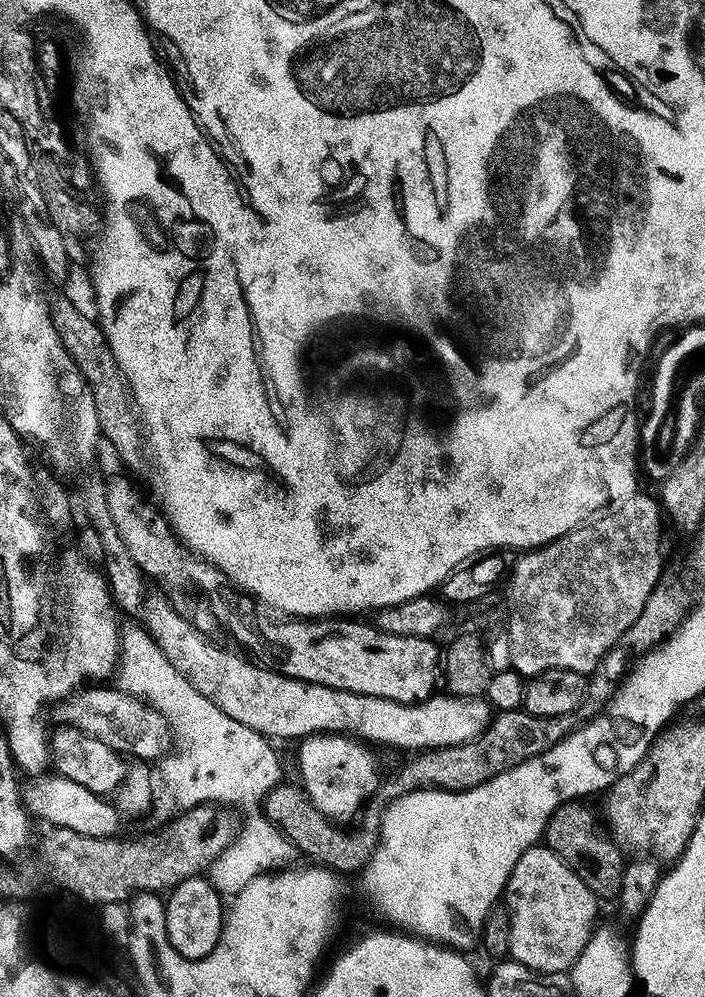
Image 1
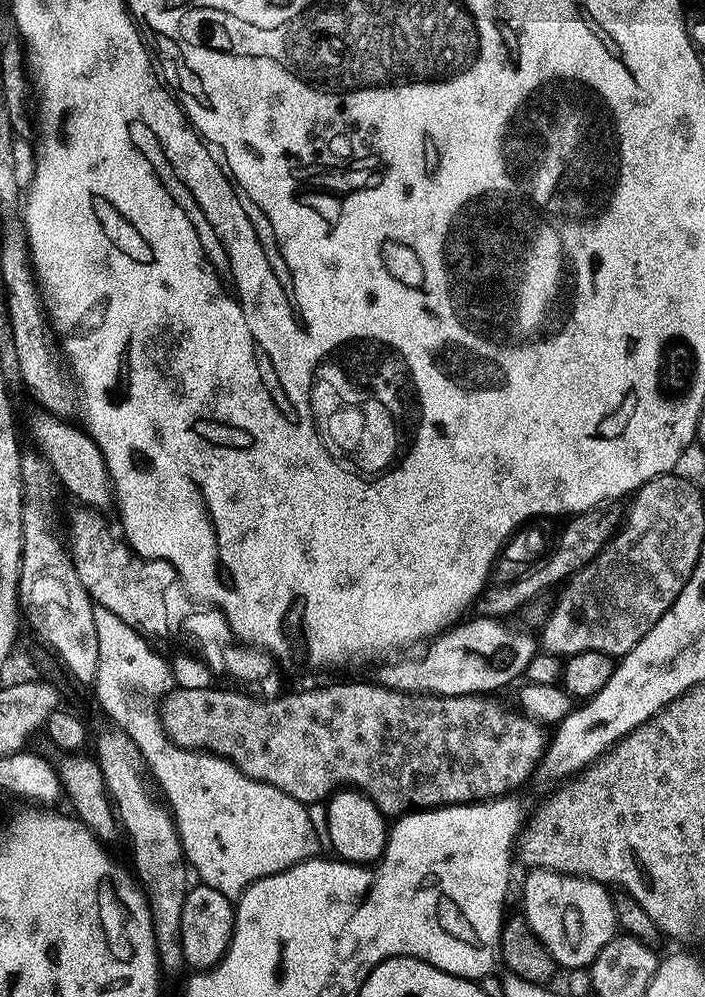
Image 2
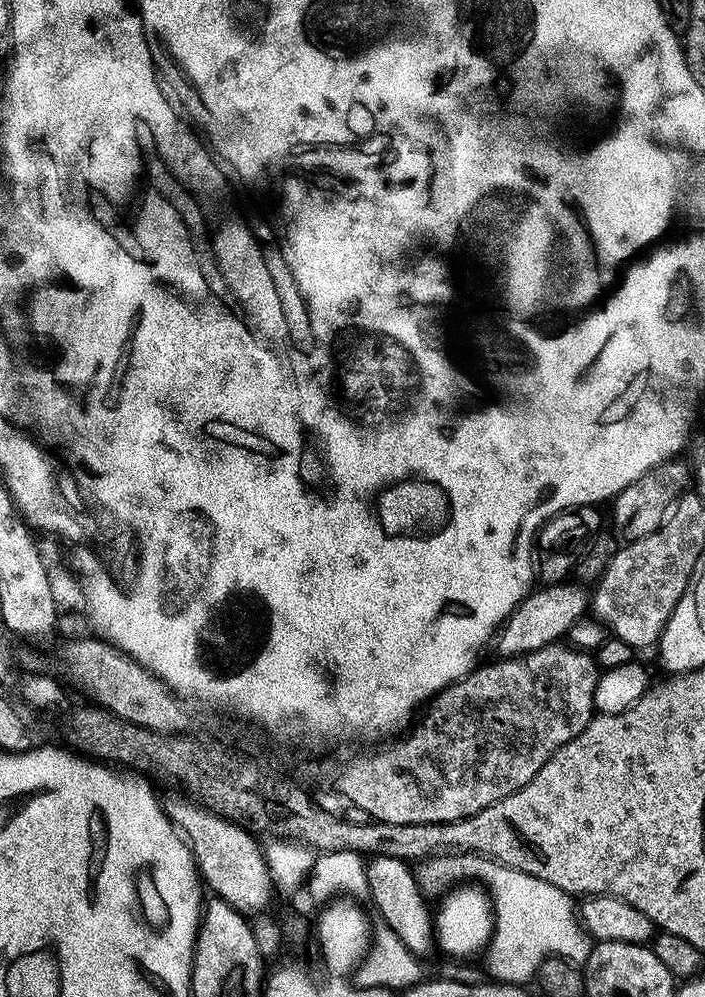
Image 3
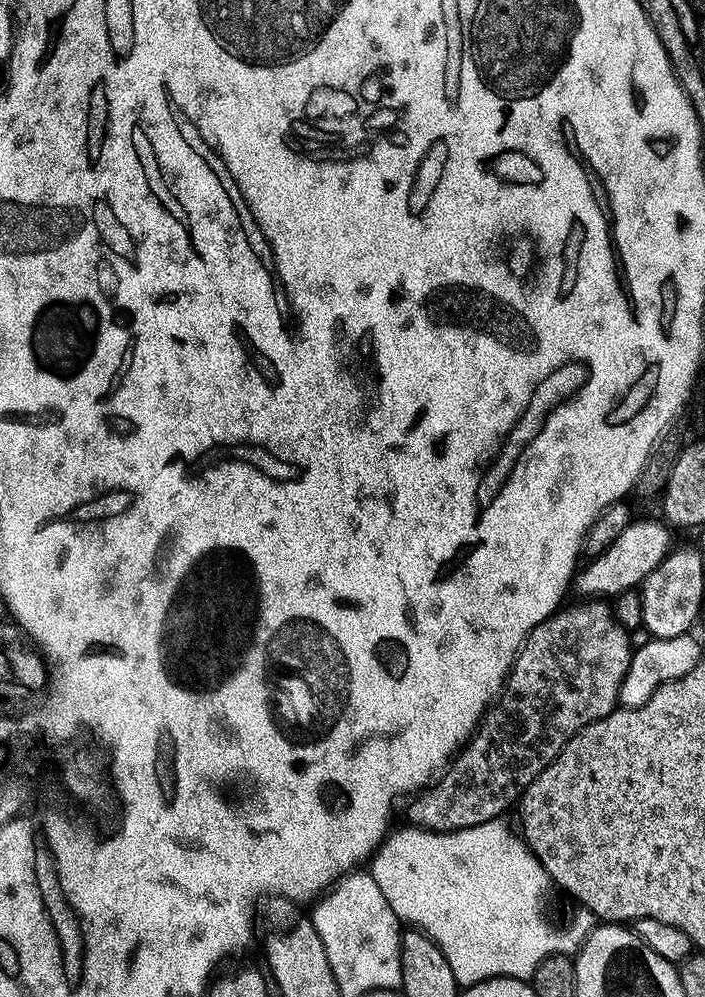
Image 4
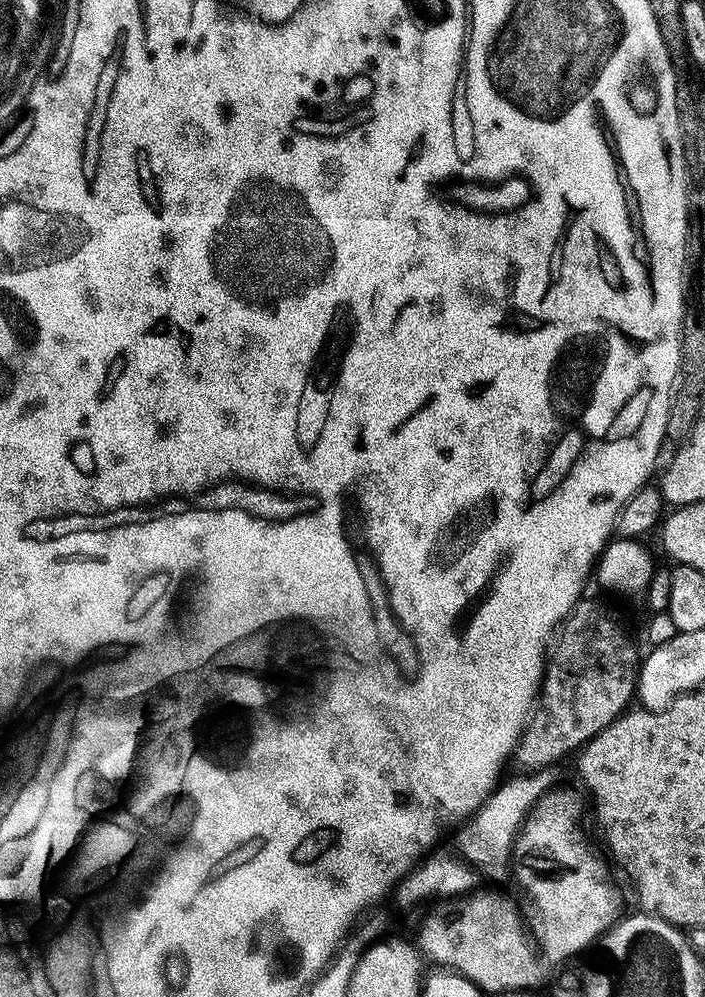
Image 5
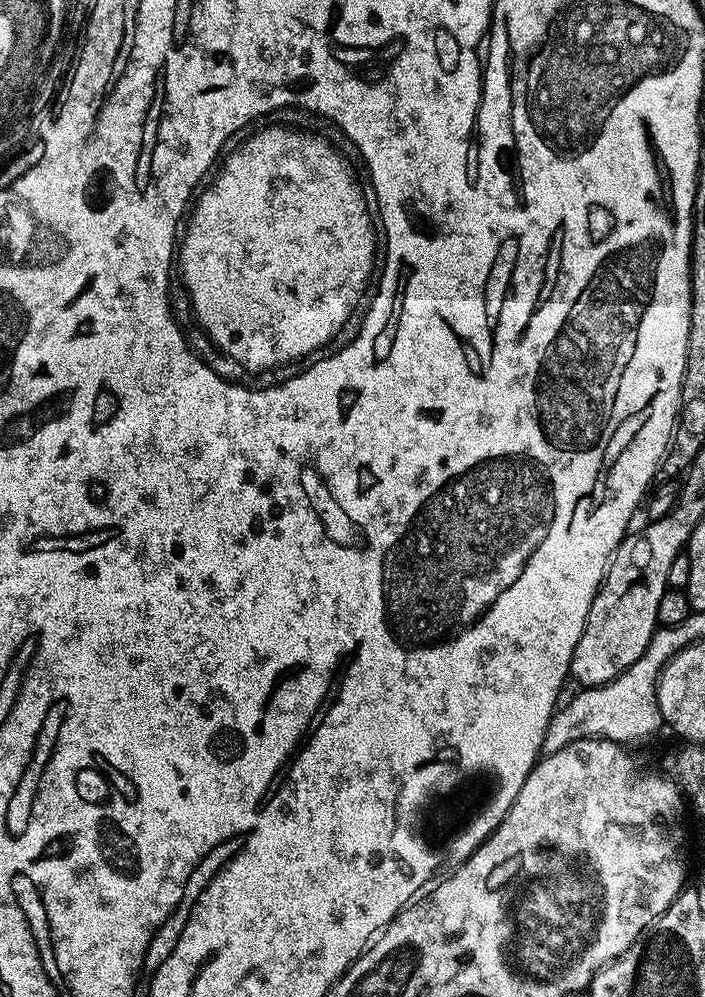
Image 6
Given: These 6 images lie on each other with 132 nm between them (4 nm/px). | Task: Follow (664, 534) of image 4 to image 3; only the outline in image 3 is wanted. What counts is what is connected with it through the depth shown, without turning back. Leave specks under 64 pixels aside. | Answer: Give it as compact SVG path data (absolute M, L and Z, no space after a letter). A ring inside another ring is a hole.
M580 582L570 583L537 587L524 597L522 603L512 611L499 629L498 644L500 640L499 655L501 657L522 656L526 652L533 652L547 644L555 644L561 638L567 637L571 628L590 608L589 589Z

